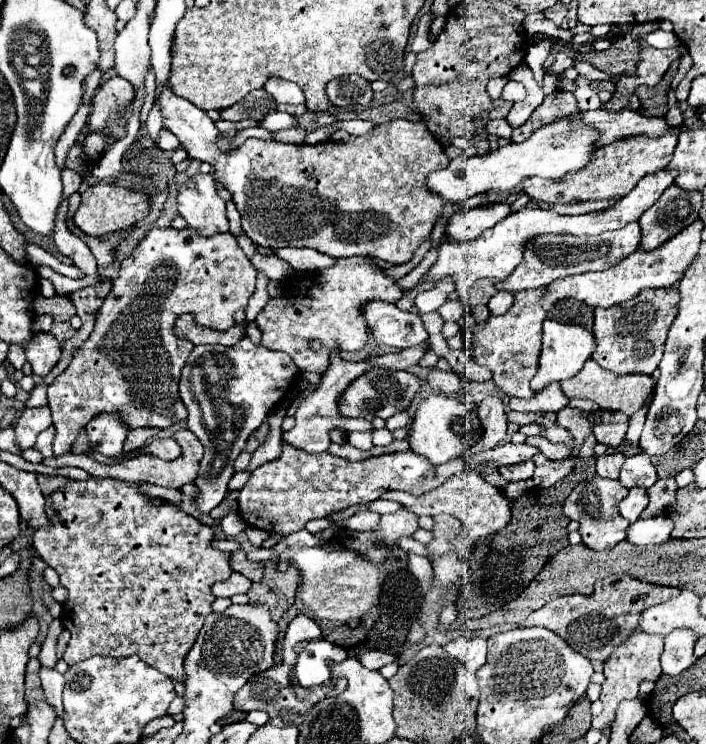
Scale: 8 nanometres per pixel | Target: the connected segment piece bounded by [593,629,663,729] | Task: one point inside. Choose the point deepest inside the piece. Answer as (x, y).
(637, 658)

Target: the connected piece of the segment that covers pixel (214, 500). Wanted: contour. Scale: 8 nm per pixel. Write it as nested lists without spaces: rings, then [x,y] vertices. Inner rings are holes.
[[[247,335],[233,347],[197,345],[191,351],[181,371],[179,395],[189,411],[189,431],[205,445],[199,475],[193,481],[199,489],[199,495],[193,499],[197,511],[209,513],[223,501],[227,483],[233,477],[233,461],[241,453],[247,437],[267,419],[273,407],[285,399],[297,383],[297,375],[299,369],[287,353],[255,345]]]

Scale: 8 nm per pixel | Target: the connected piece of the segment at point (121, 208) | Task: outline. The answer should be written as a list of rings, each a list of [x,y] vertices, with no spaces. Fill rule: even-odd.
[[[97,181],[95,185],[91,185],[81,195],[81,205],[79,205],[73,221],[87,235],[105,235],[105,233],[111,233],[111,231],[135,225],[137,221],[145,219],[147,213],[149,213],[149,197],[145,193]]]

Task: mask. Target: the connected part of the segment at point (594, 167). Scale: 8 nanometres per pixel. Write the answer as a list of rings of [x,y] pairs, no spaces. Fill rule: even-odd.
[[[633,135],[609,143],[595,151],[593,159],[577,173],[565,175],[565,179],[539,179],[529,177],[523,181],[523,191],[537,201],[545,201],[551,205],[567,205],[573,201],[589,201],[589,199],[615,199],[627,195],[641,177],[649,173],[657,173],[665,169],[673,155],[673,147],[677,145],[677,135],[661,135],[657,139],[649,139],[643,135]]]

